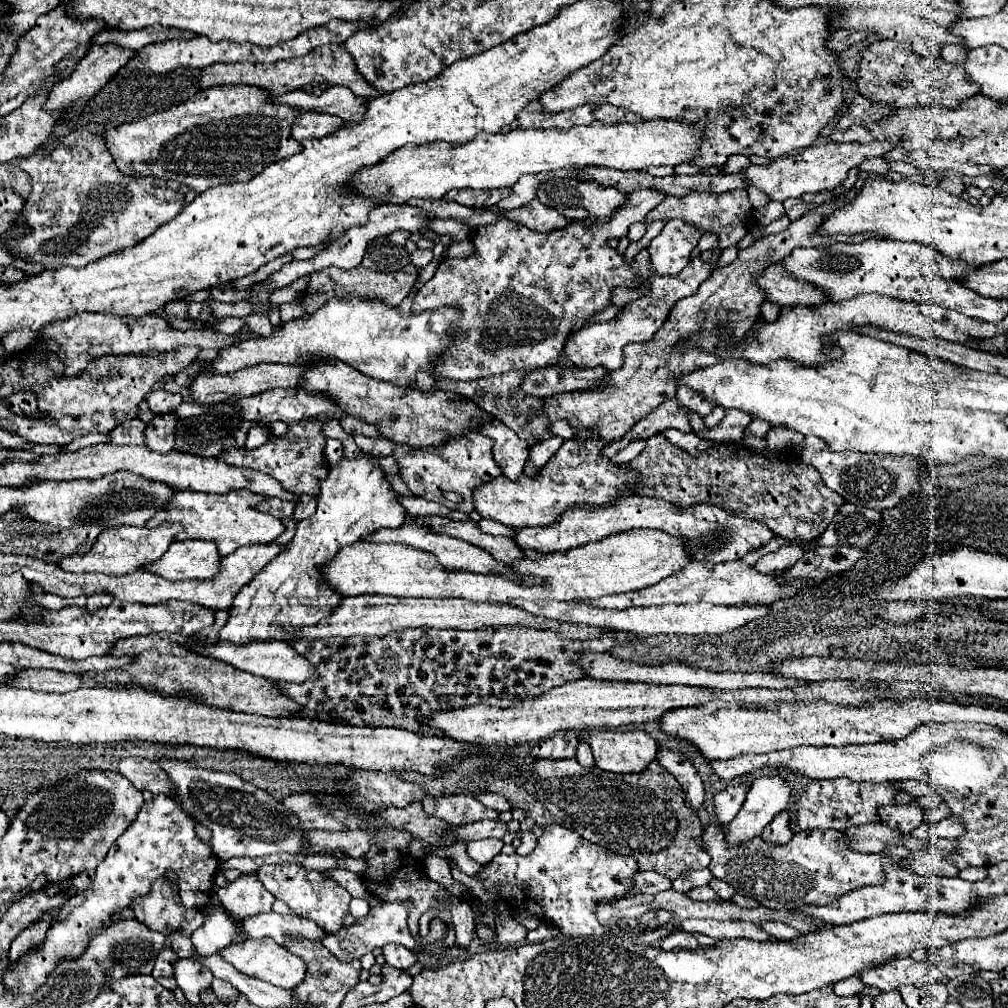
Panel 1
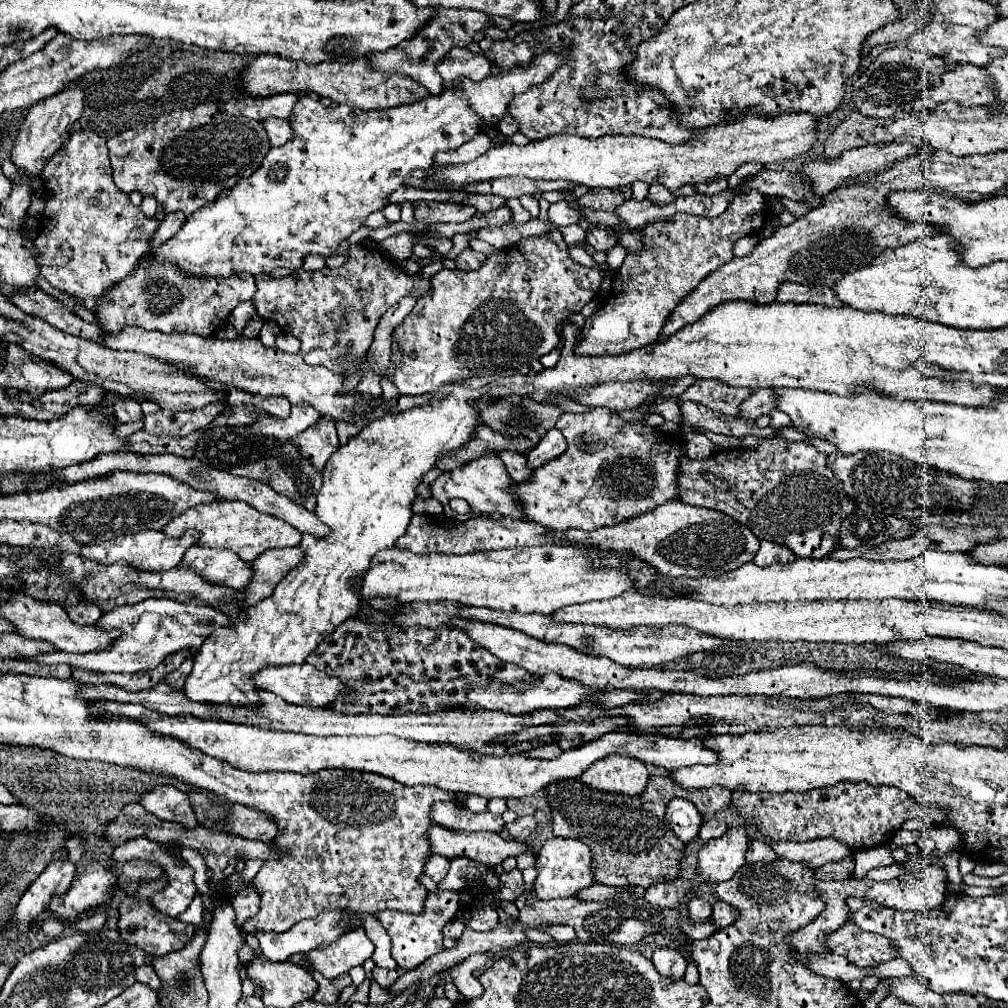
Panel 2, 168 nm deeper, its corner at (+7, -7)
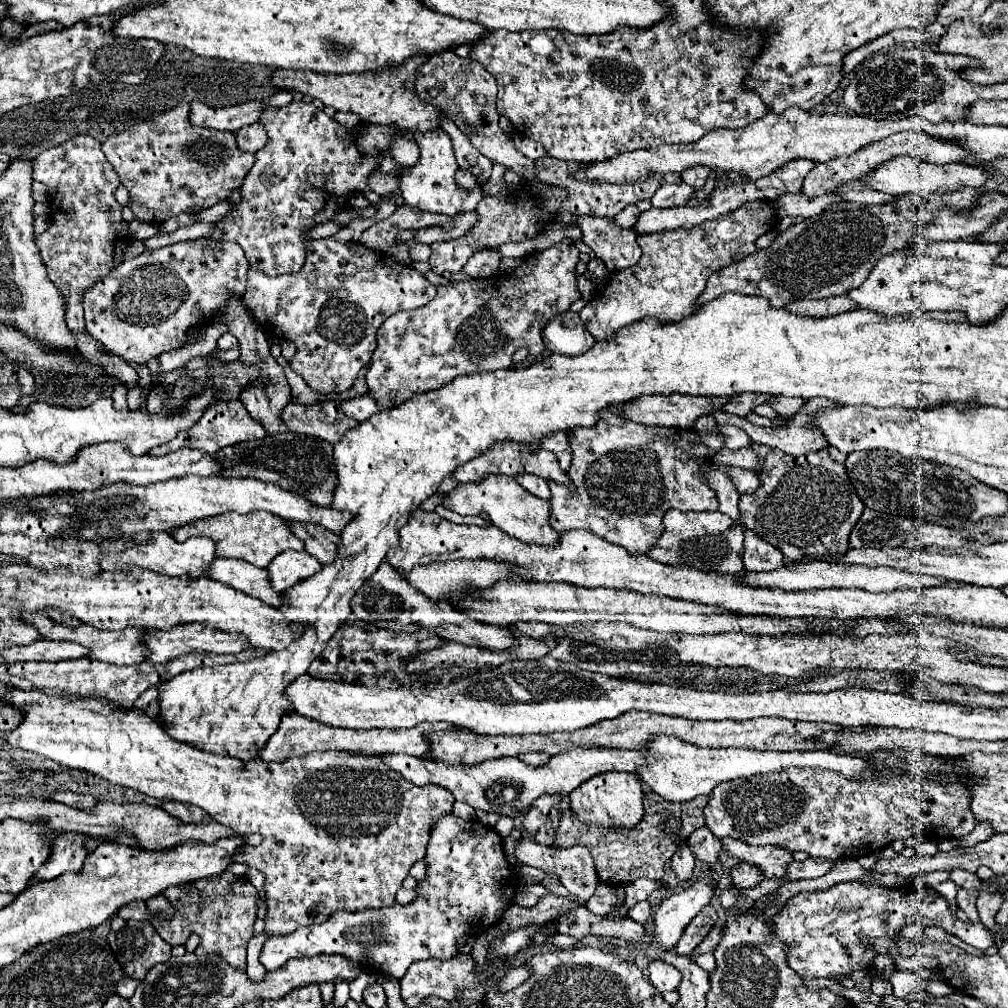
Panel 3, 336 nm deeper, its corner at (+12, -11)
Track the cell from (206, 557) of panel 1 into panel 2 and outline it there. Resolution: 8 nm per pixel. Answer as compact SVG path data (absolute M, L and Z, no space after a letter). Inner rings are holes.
M190 547L180 565L212 579L212 583L228 583L228 587L236 587L236 591L248 589L252 579L252 565L228 549Z

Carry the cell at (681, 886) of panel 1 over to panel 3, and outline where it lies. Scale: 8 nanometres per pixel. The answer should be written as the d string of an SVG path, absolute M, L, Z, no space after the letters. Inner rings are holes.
M639 901L635 907L629 909L629 917L637 923L645 923L651 917L651 903L649 901Z

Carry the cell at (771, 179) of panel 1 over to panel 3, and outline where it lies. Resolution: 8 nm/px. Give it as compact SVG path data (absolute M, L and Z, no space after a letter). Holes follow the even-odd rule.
M899 155L895 159L889 159L887 163L883 163L883 167L871 171L871 175L867 175L867 179L863 179L861 183L881 191L881 193L889 193L889 195L903 195L903 193L919 193L919 195L929 195L935 191L953 191L959 187L979 187L987 181L989 173L979 169L979 167L971 167L965 163L949 163L949 165L933 165L933 163L923 163L917 157L907 157L907 155Z

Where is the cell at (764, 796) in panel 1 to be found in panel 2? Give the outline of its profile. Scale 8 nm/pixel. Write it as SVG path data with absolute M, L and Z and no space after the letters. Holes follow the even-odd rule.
M742 827L730 829L720 839L708 841L698 853L696 875L702 883L720 883L734 877L734 873L744 865L744 855L748 849L748 839Z

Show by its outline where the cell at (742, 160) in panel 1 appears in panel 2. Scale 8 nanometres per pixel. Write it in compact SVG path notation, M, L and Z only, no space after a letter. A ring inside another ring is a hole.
M716 179L716 181L708 181L708 183L700 183L700 185L696 185L694 187L698 193L720 193L720 191L724 191L724 189L728 189L728 183L726 183L726 179Z

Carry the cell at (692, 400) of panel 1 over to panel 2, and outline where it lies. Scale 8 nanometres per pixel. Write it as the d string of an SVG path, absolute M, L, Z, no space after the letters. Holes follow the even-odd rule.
M698 379L694 381L680 397L680 401L694 401L700 405L710 407L712 411L724 413L724 415L738 415L742 401L746 401L752 395L748 389L734 389L724 387L724 383L716 383L714 379Z

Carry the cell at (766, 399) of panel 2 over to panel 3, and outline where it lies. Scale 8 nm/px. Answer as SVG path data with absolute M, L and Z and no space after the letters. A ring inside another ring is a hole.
M779 395L779 397L771 399L769 405L771 405L779 415L789 417L789 415L795 415L797 409L799 409L803 403L805 403L805 401L799 399L799 397L783 397L783 395Z

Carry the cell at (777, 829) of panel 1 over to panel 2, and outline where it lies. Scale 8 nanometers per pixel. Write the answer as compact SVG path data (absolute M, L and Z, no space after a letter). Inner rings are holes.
M752 841L750 847L748 847L748 853L746 853L746 861L748 863L772 863L776 861L776 853L770 849L768 843L762 843L762 841Z

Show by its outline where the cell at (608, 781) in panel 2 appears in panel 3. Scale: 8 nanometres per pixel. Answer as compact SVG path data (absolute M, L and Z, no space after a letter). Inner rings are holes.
M609 771L603 775L595 775L587 783L581 783L571 795L569 805L579 815L583 823L593 823L601 827L635 827L643 817L643 789L635 773Z

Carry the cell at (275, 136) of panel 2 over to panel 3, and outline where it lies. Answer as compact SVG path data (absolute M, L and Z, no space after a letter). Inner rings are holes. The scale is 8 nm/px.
M253 123L249 127L243 127L243 129L235 131L235 135L237 135L237 145L243 151L257 153L259 147L263 147L263 143L267 143L267 131L261 123Z

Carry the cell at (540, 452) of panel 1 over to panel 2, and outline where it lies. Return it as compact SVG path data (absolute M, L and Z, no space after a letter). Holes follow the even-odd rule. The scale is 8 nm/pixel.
M552 429L548 431L540 443L528 453L528 465L532 469L538 469L542 467L544 463L552 461L552 459L558 459L562 453L566 451L566 439L564 435L558 431L558 429Z

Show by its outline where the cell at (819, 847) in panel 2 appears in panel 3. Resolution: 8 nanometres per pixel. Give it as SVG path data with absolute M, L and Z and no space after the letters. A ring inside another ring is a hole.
M723 839L723 849L727 849L733 857L739 857L741 861L753 863L763 869L765 877L769 879L781 879L787 873L787 865L793 861L793 853L789 853L783 847L755 847L743 841L735 839Z

